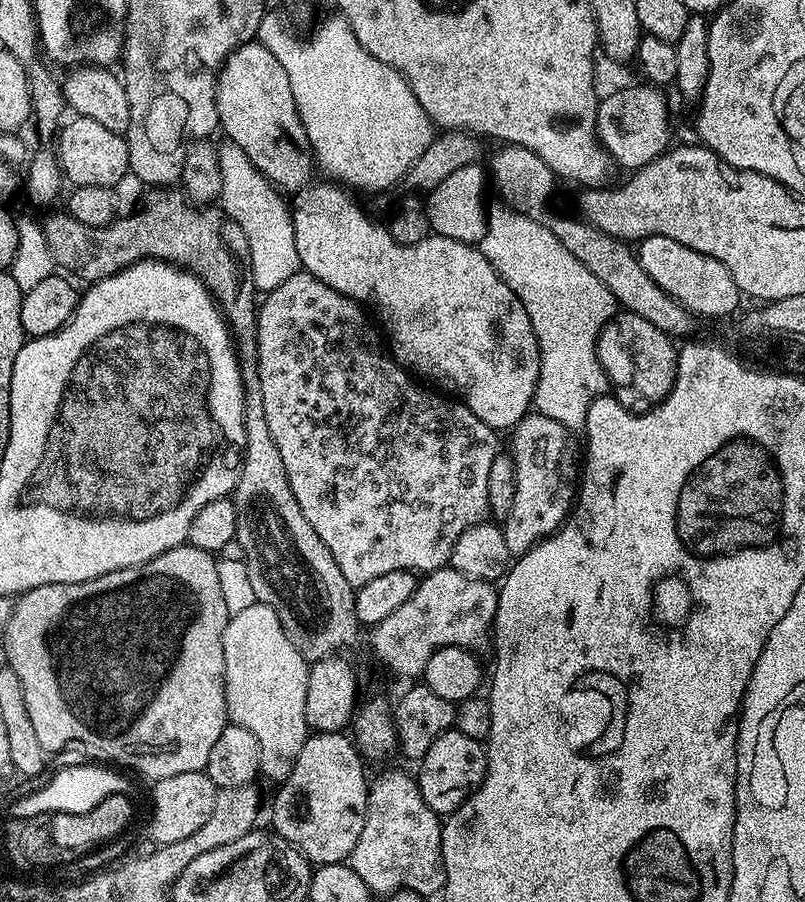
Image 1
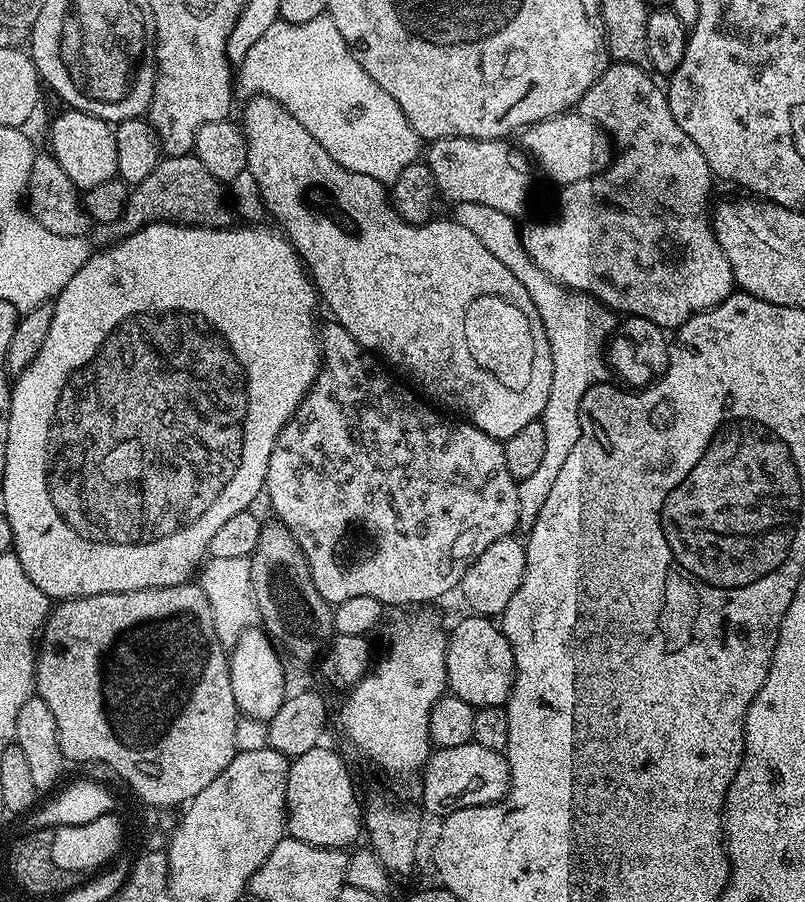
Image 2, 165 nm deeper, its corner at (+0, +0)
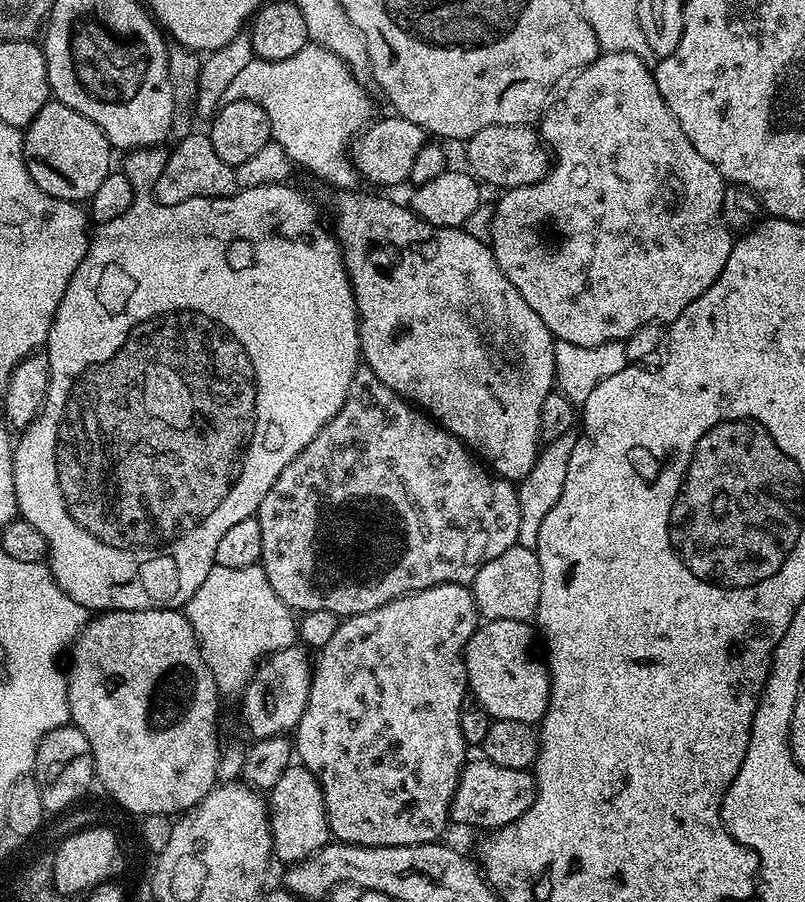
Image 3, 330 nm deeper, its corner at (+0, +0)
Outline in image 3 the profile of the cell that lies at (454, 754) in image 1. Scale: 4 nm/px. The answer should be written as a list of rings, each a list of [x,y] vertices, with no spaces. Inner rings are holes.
[[[483,758],[469,759],[460,771],[448,818],[453,825],[469,824],[472,828],[495,830],[522,818],[535,800],[536,778],[531,771],[510,770]]]

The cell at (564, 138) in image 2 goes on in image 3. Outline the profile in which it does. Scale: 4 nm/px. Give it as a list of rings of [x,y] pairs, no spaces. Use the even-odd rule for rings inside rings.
[[[527,124],[486,126],[486,130],[478,130],[478,134],[467,140],[466,148],[468,148],[467,171],[481,185],[493,184],[496,190],[530,186],[542,179],[550,167],[550,153],[541,140],[539,131]]]

